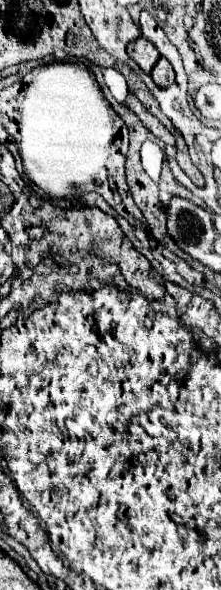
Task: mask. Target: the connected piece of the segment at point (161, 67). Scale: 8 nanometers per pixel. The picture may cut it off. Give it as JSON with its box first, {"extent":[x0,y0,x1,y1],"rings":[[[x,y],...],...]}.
{"extent":[150,57,174,87],"rings":[[[164,57],[158,59],[158,63],[154,65],[154,69],[152,69],[150,75],[152,75],[152,79],[154,79],[156,85],[168,87],[168,85],[174,83],[174,69],[170,67],[170,63]]]}

